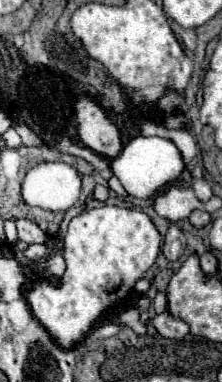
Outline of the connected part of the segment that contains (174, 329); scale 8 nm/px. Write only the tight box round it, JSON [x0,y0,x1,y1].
[148,310,188,340]

